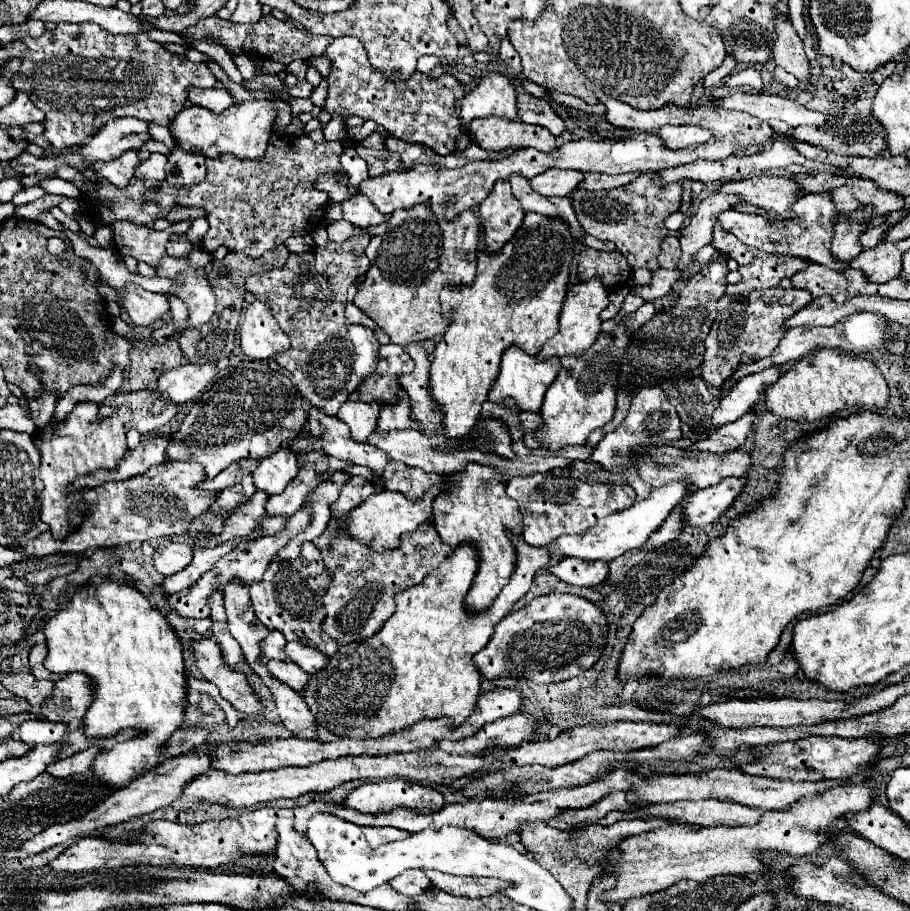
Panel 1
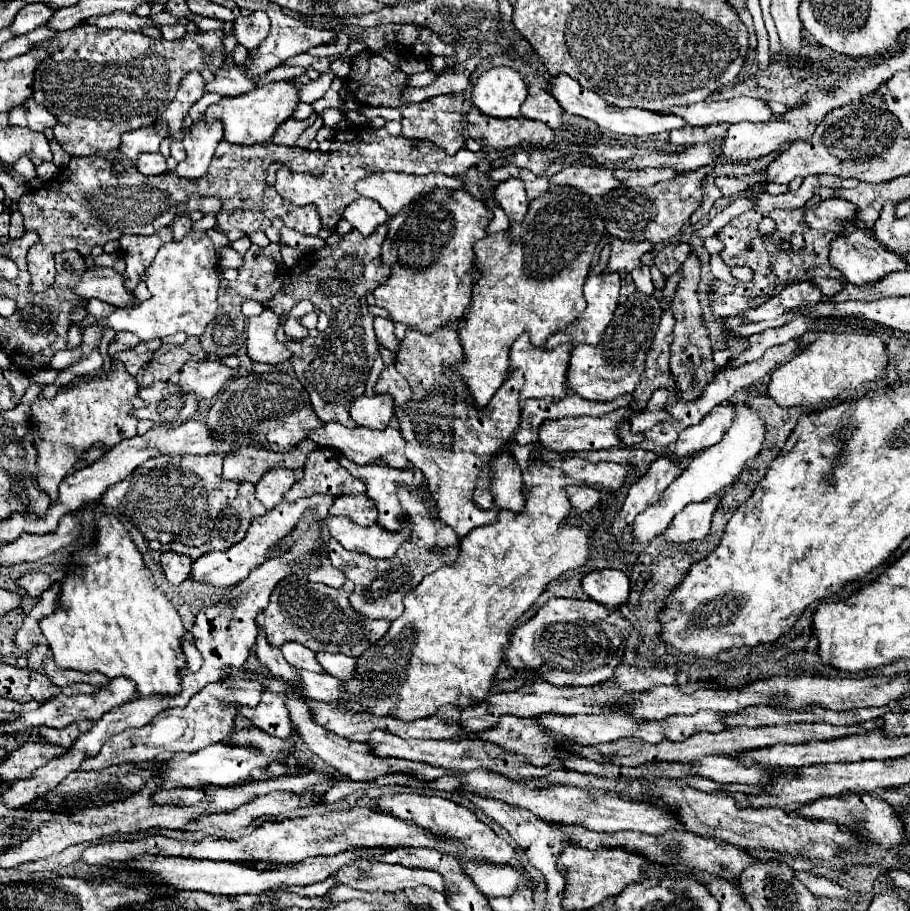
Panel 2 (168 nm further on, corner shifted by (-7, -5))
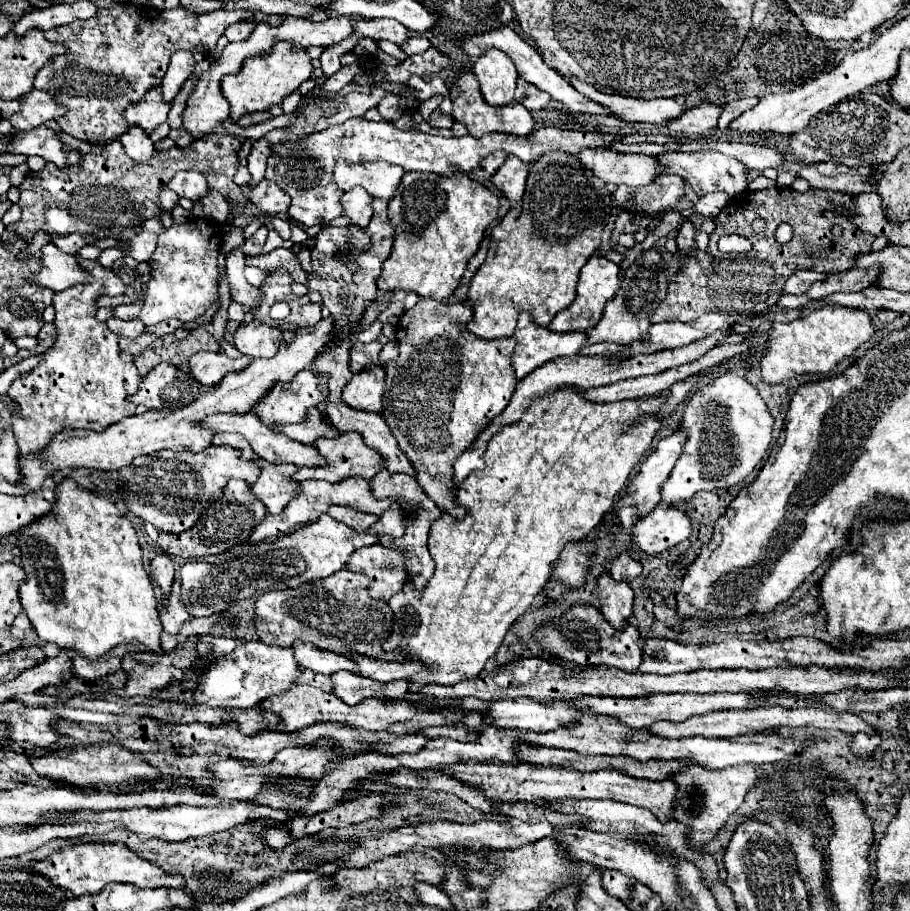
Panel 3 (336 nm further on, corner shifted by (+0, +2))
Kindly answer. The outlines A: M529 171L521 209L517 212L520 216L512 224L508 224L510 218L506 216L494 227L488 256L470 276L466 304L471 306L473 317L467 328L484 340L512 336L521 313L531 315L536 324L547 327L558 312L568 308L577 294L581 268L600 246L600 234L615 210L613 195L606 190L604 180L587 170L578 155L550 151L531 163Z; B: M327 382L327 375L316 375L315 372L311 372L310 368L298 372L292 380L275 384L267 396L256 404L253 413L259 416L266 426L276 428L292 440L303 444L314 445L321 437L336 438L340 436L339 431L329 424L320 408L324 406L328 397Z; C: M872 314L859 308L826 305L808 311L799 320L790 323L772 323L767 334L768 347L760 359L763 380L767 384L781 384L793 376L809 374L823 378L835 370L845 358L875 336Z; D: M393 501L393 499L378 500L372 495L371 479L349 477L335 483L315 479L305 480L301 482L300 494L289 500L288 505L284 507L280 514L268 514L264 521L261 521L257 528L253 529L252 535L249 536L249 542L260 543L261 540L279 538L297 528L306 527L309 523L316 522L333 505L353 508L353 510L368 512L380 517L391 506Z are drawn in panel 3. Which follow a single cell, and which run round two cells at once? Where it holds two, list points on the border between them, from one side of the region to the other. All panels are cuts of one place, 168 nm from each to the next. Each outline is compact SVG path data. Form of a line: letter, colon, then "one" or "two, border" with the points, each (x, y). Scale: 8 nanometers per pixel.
A: one
B: two, border (319, 407), (310, 407), (306, 411), (305, 417), (299, 421), (279, 424), (275, 427)
C: one
D: one

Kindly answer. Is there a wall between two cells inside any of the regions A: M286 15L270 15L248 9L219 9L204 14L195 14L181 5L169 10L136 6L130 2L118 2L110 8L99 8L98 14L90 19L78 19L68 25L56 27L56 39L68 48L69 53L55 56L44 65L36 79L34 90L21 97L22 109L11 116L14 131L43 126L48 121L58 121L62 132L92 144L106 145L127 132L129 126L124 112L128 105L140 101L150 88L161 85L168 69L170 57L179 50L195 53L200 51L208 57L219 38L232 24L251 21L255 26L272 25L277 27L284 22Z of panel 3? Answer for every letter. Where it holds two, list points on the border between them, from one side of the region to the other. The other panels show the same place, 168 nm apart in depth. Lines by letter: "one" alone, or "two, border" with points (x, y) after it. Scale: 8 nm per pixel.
A: two, border (35, 89), (44, 90), (57, 103), (61, 103), (66, 108), (67, 112), (56, 120)

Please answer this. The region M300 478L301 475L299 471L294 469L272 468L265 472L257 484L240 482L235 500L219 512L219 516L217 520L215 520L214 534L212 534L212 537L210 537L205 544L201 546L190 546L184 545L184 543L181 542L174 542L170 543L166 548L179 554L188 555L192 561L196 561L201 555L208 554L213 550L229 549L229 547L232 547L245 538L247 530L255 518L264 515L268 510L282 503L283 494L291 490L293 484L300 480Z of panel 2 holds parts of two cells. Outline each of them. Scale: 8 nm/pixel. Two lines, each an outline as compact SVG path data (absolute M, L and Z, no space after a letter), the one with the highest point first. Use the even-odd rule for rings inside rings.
M291 468L269 469L255 484L255 498L259 499L267 510L271 510L282 503L283 494L291 490L300 478L299 471Z
M240 482L235 500L219 512L219 516L215 520L214 534L205 544L190 546L174 542L166 548L179 554L188 555L192 561L196 561L201 555L213 550L229 549L242 541L253 520L267 511L263 503L255 498L255 484Z

